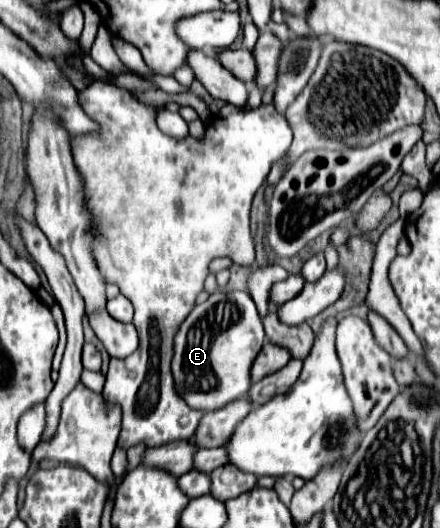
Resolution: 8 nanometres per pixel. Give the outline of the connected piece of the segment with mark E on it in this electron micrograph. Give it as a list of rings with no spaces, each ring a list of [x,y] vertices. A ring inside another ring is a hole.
[[[215,291],[201,305],[195,305],[175,335],[173,381],[185,403],[199,411],[215,411],[245,397],[251,387],[249,369],[265,343],[265,331],[257,307],[245,291]]]

